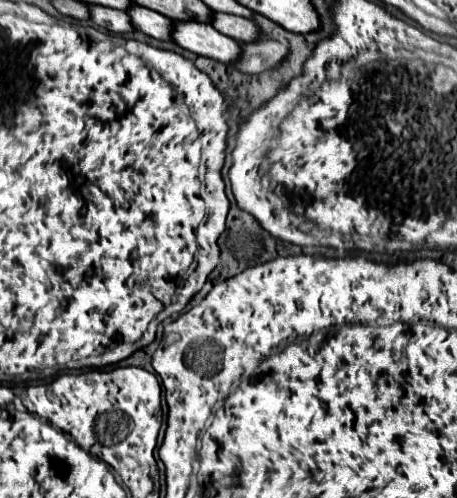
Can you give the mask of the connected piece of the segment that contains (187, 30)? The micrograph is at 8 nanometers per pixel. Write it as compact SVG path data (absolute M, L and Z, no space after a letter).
M175 24L173 40L193 54L213 58L227 66L235 64L241 58L241 44L217 32L211 24Z

